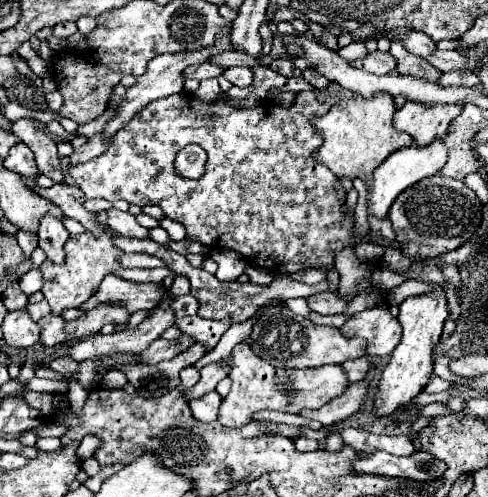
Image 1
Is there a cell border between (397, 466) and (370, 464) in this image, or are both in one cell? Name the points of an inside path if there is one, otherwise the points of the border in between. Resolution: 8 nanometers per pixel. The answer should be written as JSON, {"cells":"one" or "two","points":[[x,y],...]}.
{"cells":"one","points":[[384,466]]}

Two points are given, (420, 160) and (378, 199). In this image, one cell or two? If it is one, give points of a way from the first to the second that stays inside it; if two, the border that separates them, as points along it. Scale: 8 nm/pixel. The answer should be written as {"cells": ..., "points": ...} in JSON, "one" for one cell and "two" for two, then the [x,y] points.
{"cells":"one","points":[[382,189]]}

